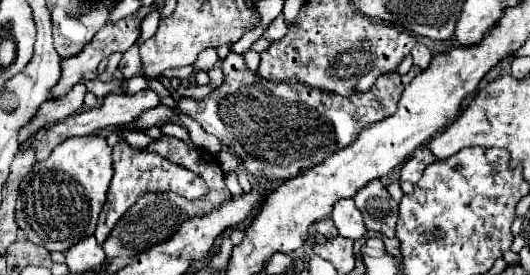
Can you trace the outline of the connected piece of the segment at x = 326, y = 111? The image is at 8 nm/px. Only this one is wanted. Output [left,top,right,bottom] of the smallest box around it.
[95,53,422,183]

